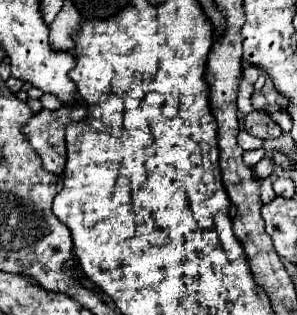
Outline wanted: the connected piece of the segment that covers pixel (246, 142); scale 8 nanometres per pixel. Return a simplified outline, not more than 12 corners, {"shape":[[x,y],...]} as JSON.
{"shape":[[248,131],[238,133],[238,143],[244,151],[258,149],[262,139]]}

